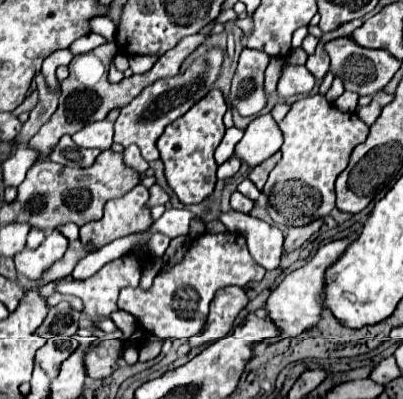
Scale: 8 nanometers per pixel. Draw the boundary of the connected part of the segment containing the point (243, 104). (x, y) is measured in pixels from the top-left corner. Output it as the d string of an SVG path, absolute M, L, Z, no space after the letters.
M243 49L231 83L231 95L227 97L227 101L237 107L241 115L257 115L265 107L267 95L263 93L263 73L269 59L271 57L267 57L263 51Z

